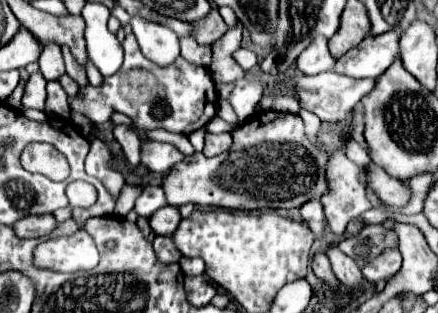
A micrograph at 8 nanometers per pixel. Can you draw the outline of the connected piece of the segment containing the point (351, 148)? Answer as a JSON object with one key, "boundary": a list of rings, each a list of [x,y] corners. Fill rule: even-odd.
{"boundary":[[[353,139],[347,141],[345,153],[347,153],[347,157],[349,157],[361,171],[365,171],[367,165],[371,165],[371,159],[367,157],[367,151],[365,151],[357,141],[353,141]]]}

